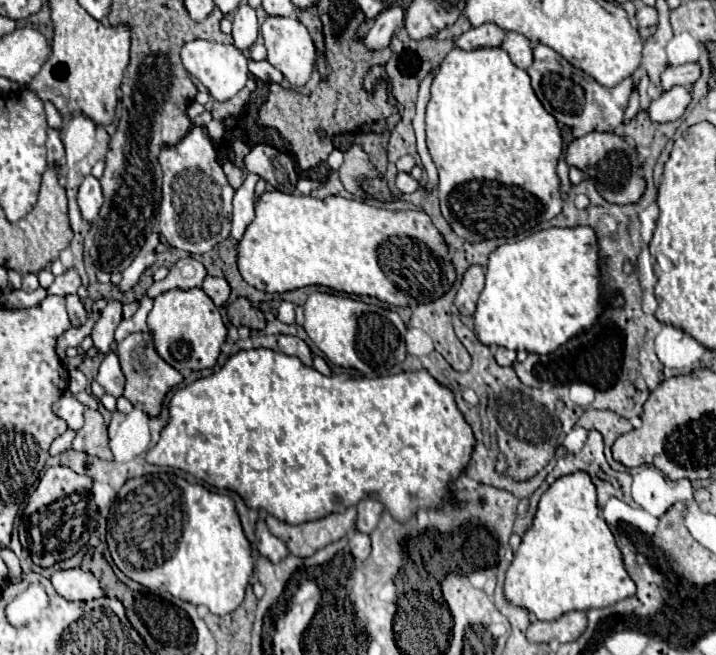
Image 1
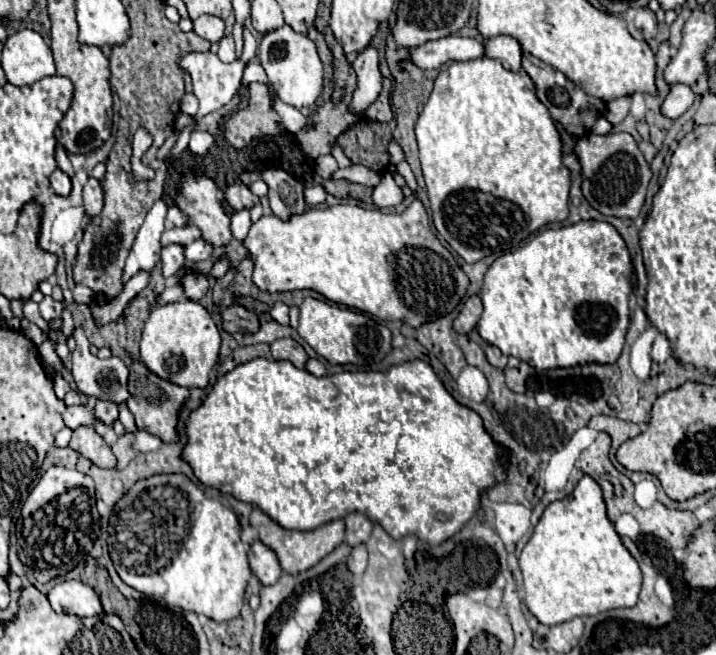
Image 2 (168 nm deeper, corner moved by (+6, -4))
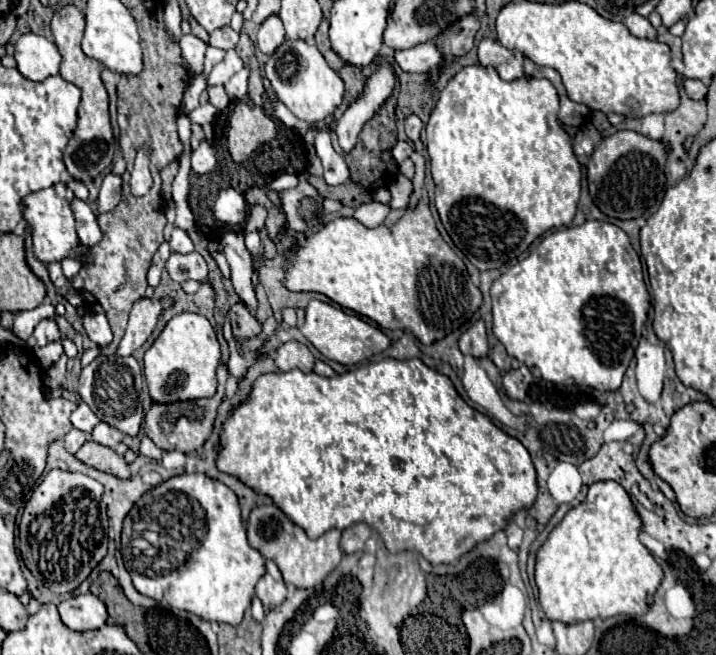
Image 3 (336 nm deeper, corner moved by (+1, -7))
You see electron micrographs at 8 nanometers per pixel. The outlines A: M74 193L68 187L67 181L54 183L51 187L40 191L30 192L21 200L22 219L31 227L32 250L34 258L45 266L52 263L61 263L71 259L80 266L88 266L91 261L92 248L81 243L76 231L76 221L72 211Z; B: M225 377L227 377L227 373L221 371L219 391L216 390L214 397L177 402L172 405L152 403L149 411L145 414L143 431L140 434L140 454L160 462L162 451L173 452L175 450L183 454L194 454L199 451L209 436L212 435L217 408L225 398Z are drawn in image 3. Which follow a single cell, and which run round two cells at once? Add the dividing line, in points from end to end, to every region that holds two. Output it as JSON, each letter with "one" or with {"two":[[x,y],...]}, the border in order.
{"A":"one","B":{"two":[[141,432],[152,441],[162,450]]}}

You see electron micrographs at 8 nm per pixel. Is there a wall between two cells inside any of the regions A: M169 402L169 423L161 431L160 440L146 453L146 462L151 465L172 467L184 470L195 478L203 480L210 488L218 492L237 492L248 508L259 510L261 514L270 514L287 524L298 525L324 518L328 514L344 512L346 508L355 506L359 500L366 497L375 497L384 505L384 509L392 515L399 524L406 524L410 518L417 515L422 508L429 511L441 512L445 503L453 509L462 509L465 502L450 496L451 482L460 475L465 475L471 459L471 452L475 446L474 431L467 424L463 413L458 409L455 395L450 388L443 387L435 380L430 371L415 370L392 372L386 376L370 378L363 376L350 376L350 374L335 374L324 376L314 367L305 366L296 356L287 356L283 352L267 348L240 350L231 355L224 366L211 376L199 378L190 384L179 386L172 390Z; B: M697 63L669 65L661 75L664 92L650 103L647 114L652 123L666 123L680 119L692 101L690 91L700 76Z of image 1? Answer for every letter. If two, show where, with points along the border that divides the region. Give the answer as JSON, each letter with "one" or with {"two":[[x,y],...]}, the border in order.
{"A":"one","B":{"two":[[690,89],[683,85],[673,85],[664,91]]}}

